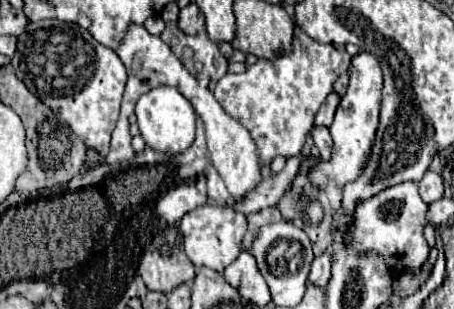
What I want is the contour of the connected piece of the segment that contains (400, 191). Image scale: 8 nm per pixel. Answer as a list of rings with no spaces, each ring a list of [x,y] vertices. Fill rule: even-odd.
[[[412,181],[400,183],[380,191],[376,197],[362,201],[356,207],[354,225],[348,233],[348,239],[352,239],[352,243],[360,251],[366,249],[382,255],[388,267],[394,271],[408,269],[412,273],[418,273],[420,265],[426,261],[430,253],[430,247],[422,235],[424,227],[428,225],[426,213],[428,213],[428,205],[422,201],[418,193],[418,185]]]

